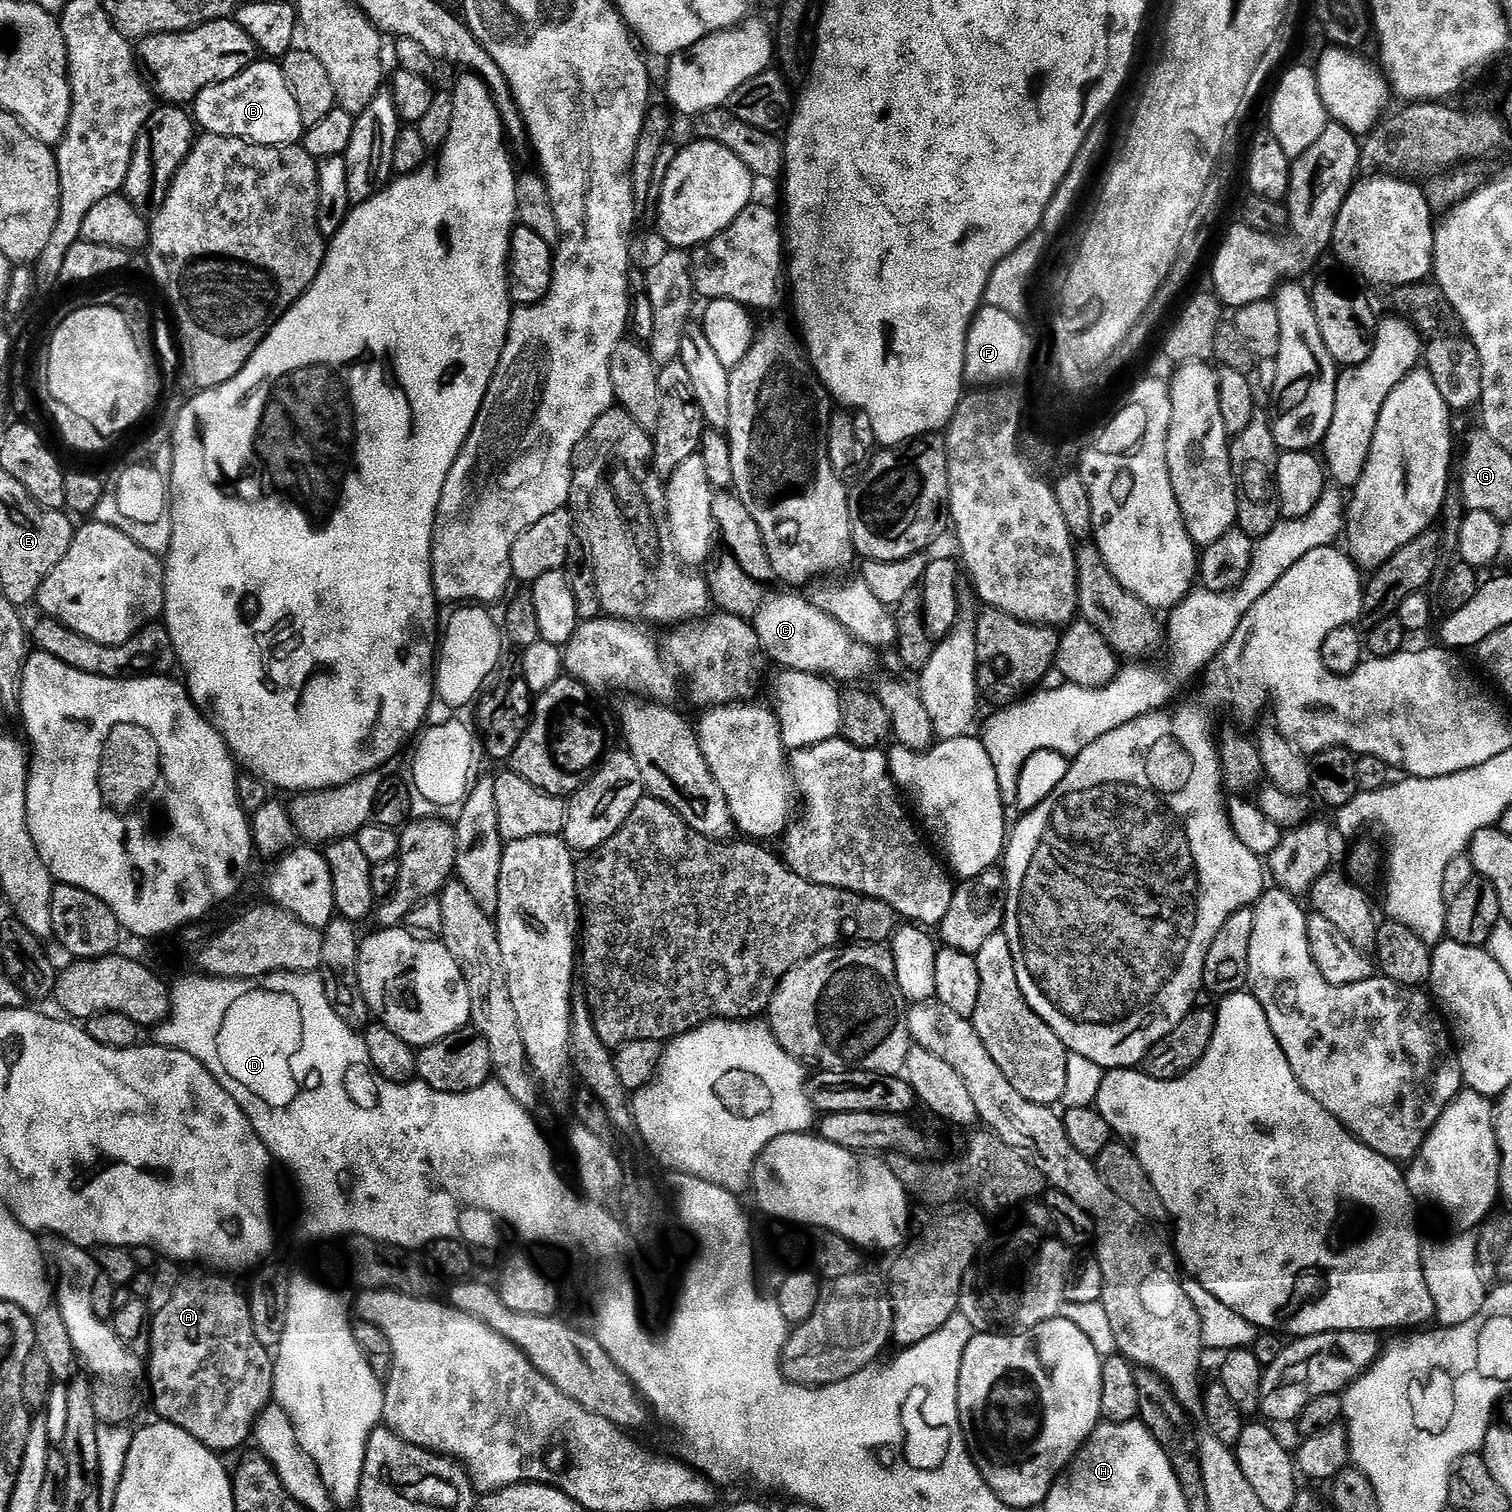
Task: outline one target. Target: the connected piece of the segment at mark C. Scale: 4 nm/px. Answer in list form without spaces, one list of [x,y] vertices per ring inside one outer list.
[[[784,590],[781,596],[772,596],[756,612],[754,627],[760,639],[763,655],[769,656],[781,669],[790,671],[813,672],[818,676],[831,678],[833,681],[848,680],[844,682],[864,682],[868,675],[876,668],[877,649],[871,648],[856,640],[834,617],[829,616],[823,607],[811,604],[804,596],[791,596],[791,591]]]

